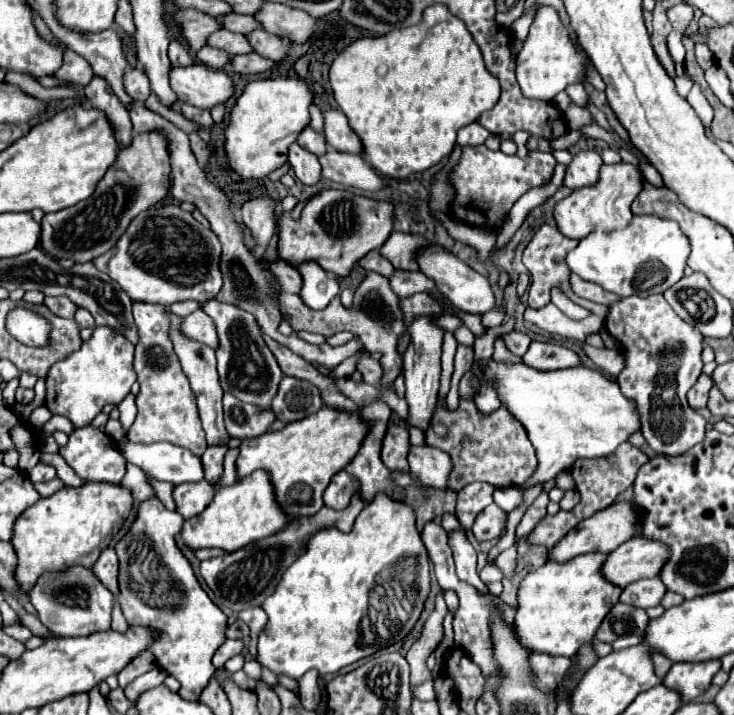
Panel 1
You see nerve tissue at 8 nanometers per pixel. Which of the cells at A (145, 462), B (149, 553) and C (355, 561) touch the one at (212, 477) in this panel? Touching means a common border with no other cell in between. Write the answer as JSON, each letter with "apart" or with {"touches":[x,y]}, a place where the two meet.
{"A":{"touches":[202,467]},"B":"apart","C":"apart"}

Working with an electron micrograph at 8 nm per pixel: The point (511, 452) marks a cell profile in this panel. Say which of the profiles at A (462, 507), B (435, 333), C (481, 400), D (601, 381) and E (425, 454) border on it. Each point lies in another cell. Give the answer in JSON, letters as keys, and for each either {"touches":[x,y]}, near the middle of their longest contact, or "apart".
{"A":{"touches":[477,481]},"B":{"touches":[432,418]},"C":{"touches":[485,413]},"D":{"touches":[528,439]},"E":{"touches":[450,459]}}

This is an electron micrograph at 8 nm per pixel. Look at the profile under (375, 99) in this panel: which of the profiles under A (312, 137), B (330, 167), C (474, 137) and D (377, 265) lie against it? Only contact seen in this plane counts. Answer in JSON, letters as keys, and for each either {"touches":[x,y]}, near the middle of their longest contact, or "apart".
{"A":"apart","B":{"touches":[373,167]},"C":{"touches":[461,127]},"D":"apart"}

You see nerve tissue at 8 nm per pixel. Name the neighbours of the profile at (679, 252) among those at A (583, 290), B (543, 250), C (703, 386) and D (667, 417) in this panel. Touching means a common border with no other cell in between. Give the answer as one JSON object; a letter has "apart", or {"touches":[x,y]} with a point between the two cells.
{"A":{"touches":[596,283]},"B":{"touches":[566,256]},"C":"apart","D":{"touches":[641,296]}}

